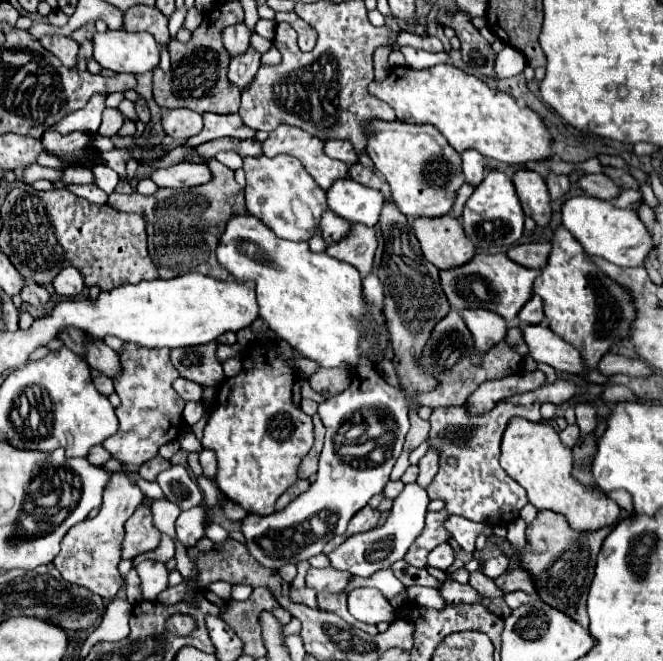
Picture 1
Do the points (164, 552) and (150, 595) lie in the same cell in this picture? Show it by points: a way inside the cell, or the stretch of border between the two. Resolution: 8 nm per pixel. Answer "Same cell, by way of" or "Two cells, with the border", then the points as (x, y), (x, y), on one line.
Two cells, with the border (135, 565), (141, 564), (143, 561), (148, 560), (163, 562), (167, 564)

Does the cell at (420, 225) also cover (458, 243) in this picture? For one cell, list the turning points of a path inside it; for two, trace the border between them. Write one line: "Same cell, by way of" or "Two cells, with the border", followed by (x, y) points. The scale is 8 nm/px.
Same cell, by way of (457, 248)

